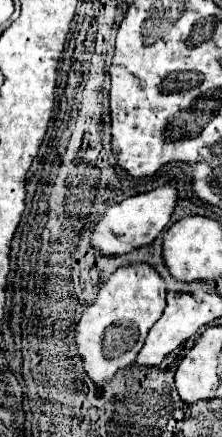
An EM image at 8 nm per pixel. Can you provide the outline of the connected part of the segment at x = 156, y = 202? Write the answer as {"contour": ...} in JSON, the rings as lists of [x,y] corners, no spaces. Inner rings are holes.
{"contour":[[[172,179],[152,191],[132,195],[120,203],[112,205],[102,215],[102,219],[98,221],[98,225],[92,233],[94,249],[102,255],[124,255],[124,253],[130,253],[132,249],[152,243],[158,237],[158,233],[168,225],[168,221],[176,209],[176,203],[178,203],[178,191],[176,191],[176,179]]]}

